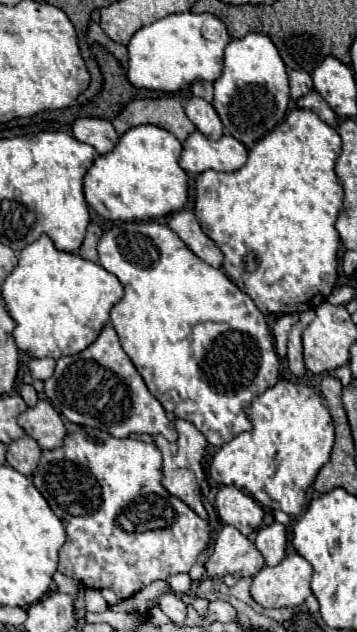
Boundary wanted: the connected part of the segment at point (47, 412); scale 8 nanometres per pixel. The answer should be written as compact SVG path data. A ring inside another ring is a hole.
M43 399L35 407L21 413L19 423L25 429L25 433L29 437L33 437L45 451L61 447L63 439L67 435L63 419L53 409L53 405Z

